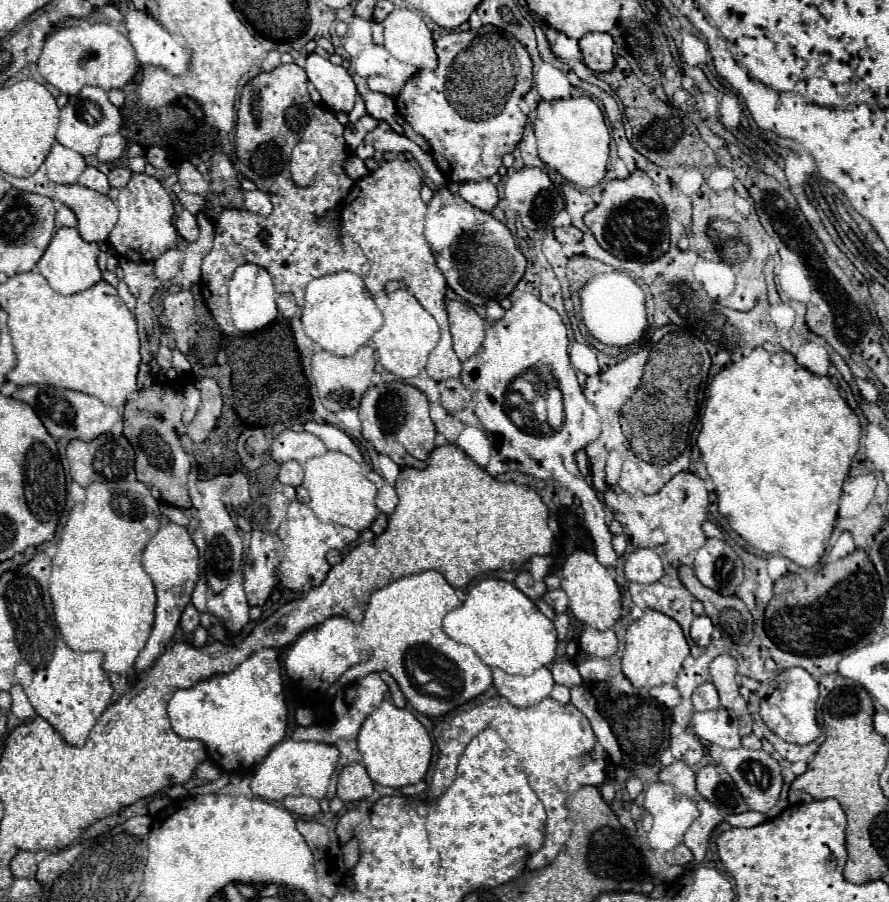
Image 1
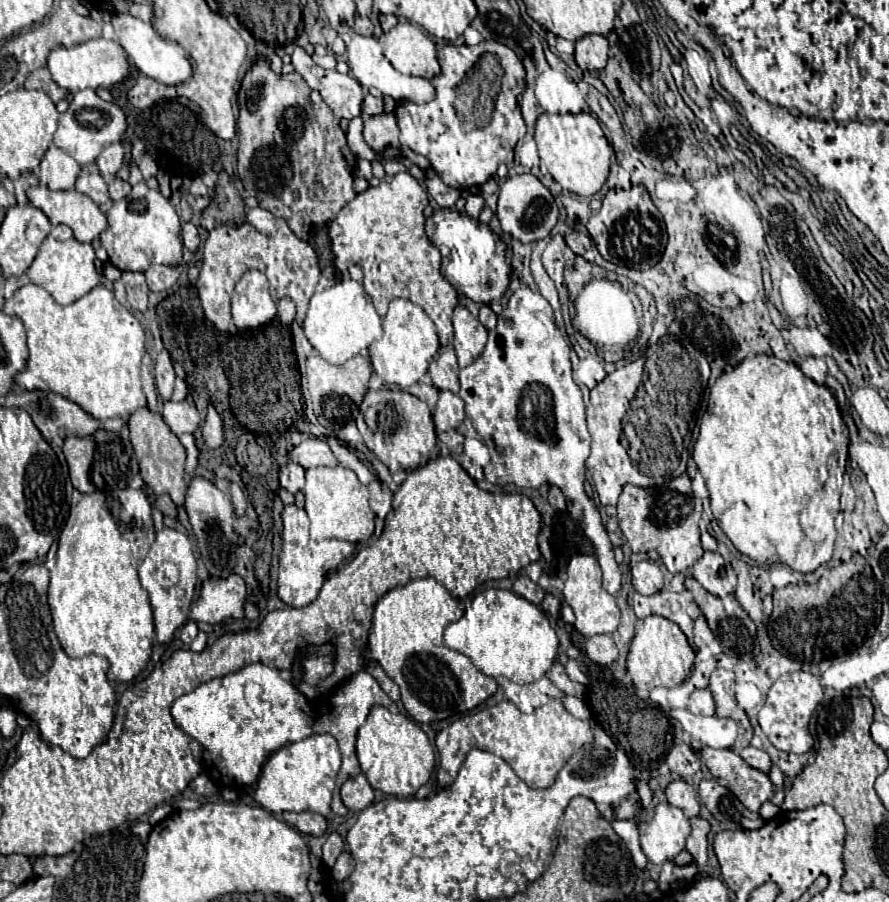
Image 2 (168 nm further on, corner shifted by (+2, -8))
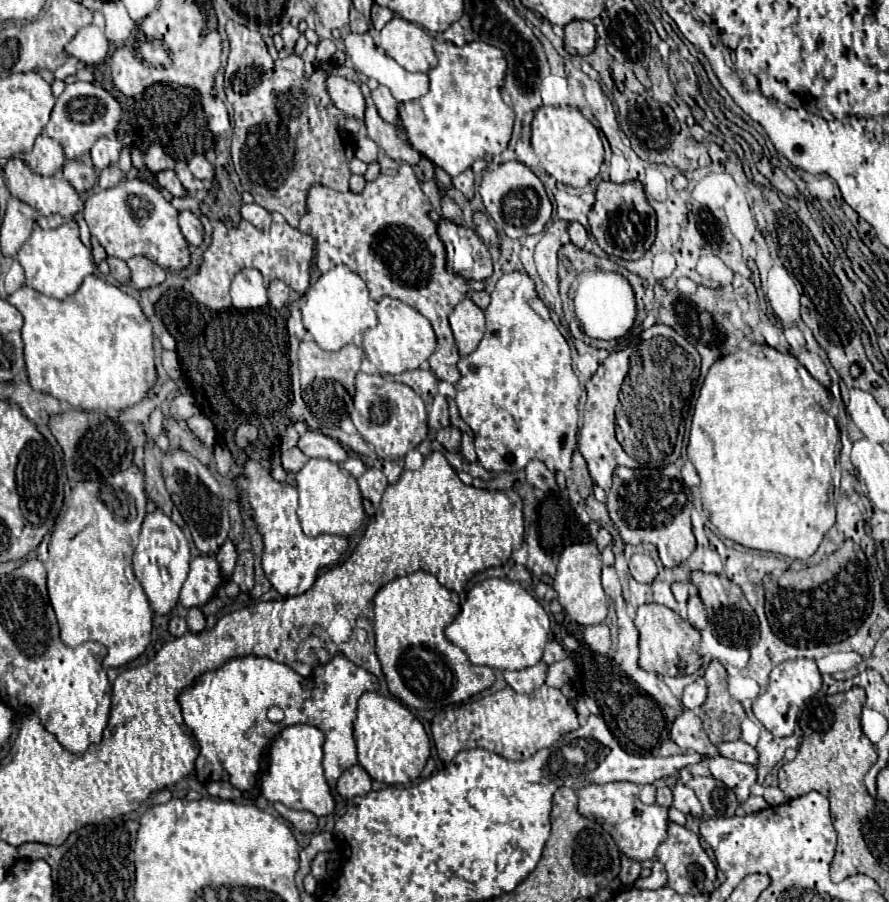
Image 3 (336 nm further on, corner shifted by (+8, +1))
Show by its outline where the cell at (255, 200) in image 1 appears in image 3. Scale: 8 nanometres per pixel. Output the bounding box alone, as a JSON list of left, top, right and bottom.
[242,204,270,230]

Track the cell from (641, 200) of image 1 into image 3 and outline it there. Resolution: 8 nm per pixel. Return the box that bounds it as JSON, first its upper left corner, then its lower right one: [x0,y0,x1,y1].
[588,180,656,260]

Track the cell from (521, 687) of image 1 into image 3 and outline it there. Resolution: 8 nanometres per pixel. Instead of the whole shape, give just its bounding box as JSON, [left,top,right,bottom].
[504,662,546,694]

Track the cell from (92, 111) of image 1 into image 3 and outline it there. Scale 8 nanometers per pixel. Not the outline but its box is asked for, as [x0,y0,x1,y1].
[46,80,122,160]

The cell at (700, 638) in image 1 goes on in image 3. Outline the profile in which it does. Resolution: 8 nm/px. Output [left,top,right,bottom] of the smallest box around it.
[688,592,708,630]

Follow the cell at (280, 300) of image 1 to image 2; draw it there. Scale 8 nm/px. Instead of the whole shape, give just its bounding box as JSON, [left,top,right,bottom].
[278,297,296,323]

